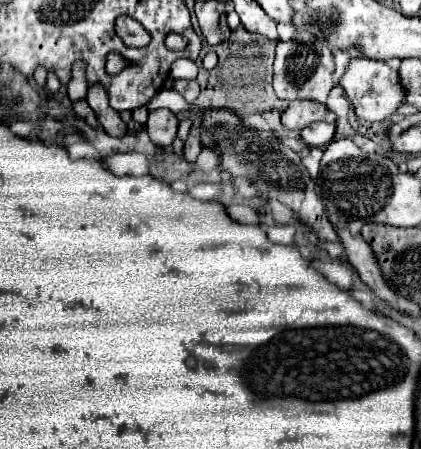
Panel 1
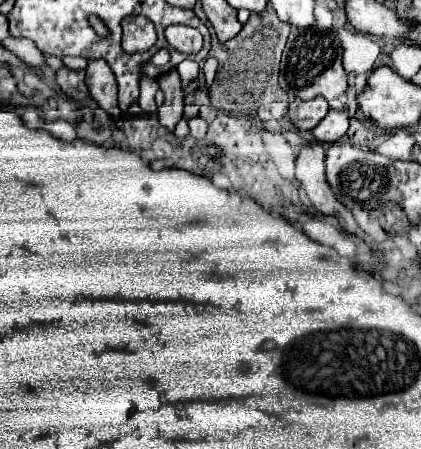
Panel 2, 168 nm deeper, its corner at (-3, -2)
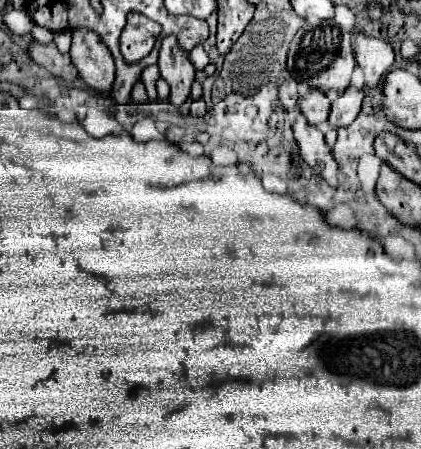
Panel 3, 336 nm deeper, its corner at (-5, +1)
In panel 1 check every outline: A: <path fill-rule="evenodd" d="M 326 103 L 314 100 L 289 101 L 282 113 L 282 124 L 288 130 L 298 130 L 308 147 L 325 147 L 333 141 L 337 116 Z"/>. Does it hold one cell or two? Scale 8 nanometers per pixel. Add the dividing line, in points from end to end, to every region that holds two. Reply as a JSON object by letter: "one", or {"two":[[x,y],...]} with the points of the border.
{"A":{"two":[[334,123],[319,120],[309,123],[300,131]]}}

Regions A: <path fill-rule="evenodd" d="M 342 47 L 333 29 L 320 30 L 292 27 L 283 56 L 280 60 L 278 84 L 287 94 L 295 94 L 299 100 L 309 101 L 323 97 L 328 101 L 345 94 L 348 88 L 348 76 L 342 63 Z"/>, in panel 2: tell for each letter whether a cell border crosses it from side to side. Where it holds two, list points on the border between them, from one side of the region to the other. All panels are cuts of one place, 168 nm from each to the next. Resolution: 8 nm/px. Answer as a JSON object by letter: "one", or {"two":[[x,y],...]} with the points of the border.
{"A":"one"}

